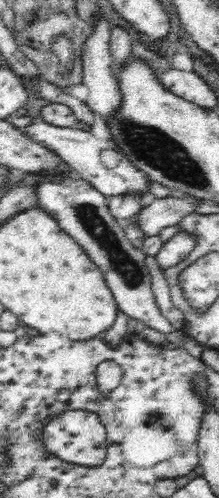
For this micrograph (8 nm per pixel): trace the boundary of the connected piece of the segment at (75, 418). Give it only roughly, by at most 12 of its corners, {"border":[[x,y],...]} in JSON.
{"border":[[89,410],[39,422],[46,457],[82,466],[105,460],[107,429]]}

